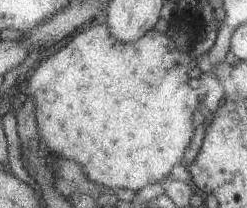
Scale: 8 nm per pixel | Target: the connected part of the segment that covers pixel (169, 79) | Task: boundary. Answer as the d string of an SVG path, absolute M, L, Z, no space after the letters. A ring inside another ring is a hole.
M107 23L94 25L71 38L70 42L48 58L42 59L41 63L32 71L29 78L26 94L34 98L37 108L38 126L41 130L41 138L44 142L45 153L58 154L78 160L82 170L86 172L86 178L94 184L102 184L112 190L132 190L140 192L142 188L161 182L174 170L174 166L181 164L184 155L188 154L186 148L193 139L198 138L196 126L194 126L194 112L200 104L200 92L191 85L191 62L192 55L182 52L173 38L160 33L157 30L146 32L140 40L132 44L124 44L112 36L110 26Z

